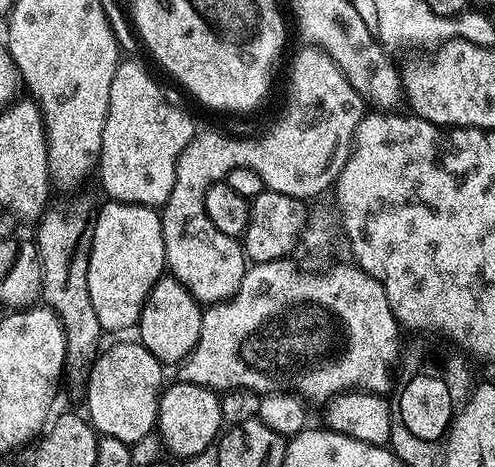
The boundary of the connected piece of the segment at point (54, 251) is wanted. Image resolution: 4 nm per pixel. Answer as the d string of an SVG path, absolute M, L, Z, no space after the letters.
M52 211L40 218L37 227L35 240L37 253L41 256L41 301L57 316L65 332L64 384L81 391L89 383L89 372L103 345L103 330L95 316L95 307L91 307L91 291L87 291L87 267L93 235L83 218Z

